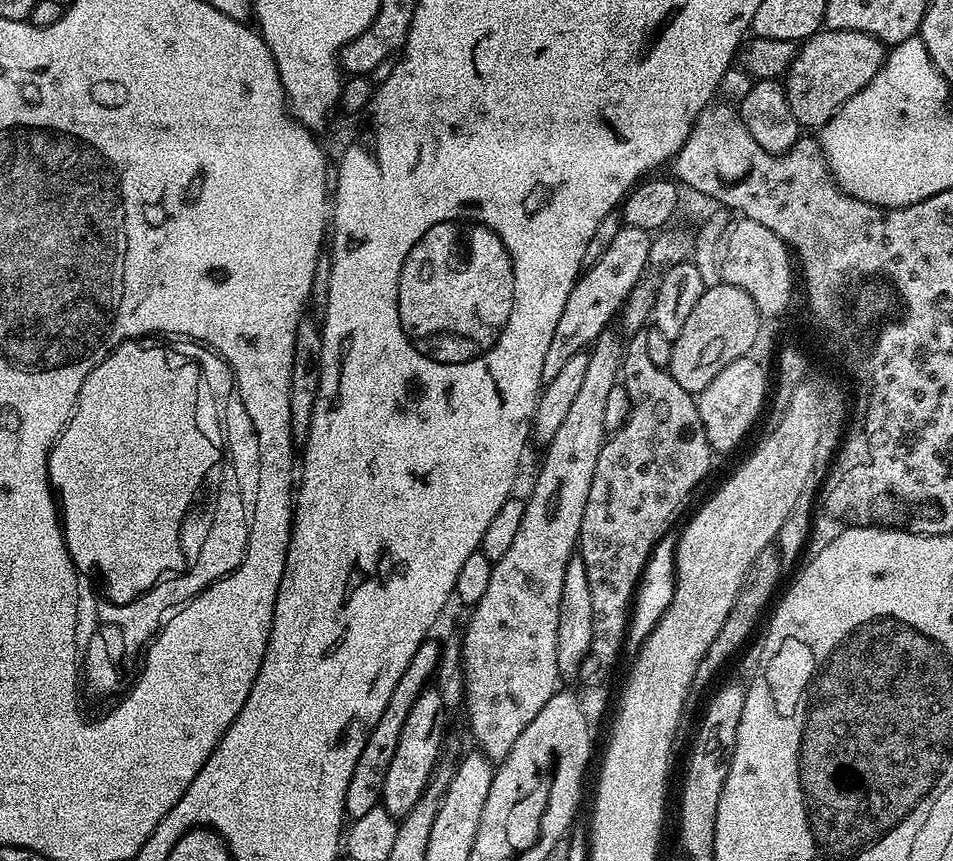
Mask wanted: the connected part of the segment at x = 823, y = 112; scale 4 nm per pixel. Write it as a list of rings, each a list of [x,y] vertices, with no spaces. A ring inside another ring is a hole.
[[[826,28],[801,43],[784,76],[787,100],[794,119],[801,126],[821,128],[858,90],[869,84],[884,64],[886,48],[876,36],[862,31],[834,31]]]

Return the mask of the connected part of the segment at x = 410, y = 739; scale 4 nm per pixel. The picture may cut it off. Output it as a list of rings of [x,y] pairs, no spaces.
[[[435,686],[425,688],[418,702],[414,702],[414,707],[410,710],[409,717],[406,718],[406,726],[402,726],[402,738],[398,738],[398,750],[394,750],[390,770],[386,770],[382,806],[391,816],[397,818],[405,816],[413,809],[418,798],[422,798],[422,790],[446,743],[444,717],[446,717],[446,711],[442,704],[442,694]]]

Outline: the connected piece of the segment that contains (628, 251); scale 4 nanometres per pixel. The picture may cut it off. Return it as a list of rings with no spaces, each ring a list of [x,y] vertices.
[[[622,226],[614,242],[598,262],[587,265],[586,271],[576,280],[570,290],[570,298],[566,298],[566,310],[562,310],[562,318],[558,318],[558,326],[554,326],[554,338],[550,338],[550,347],[546,349],[546,358],[542,361],[542,381],[546,382],[566,366],[574,354],[585,351],[592,341],[613,323],[620,312],[624,300],[634,290],[634,282],[638,282],[638,274],[642,274],[642,266],[646,266],[646,254],[650,254],[653,237],[646,230]]]

